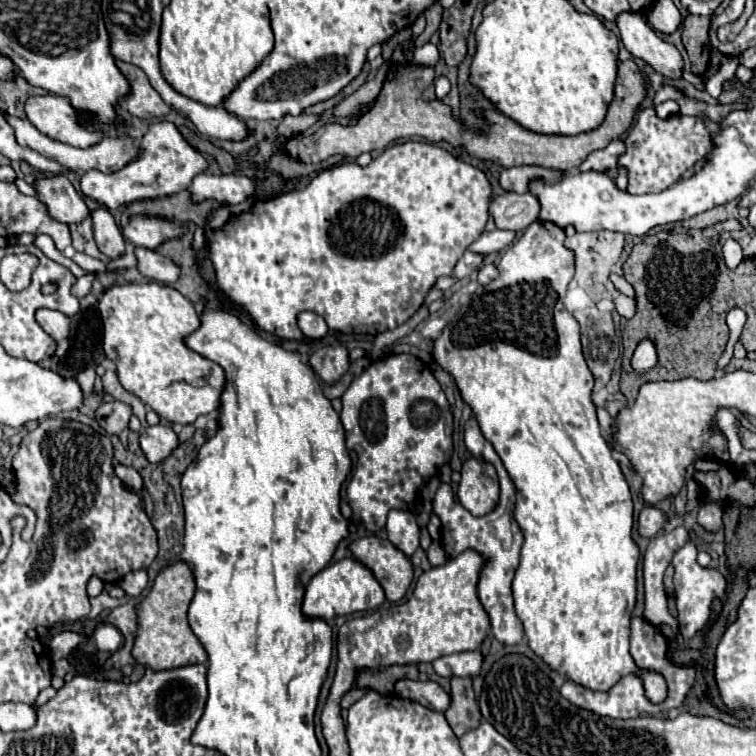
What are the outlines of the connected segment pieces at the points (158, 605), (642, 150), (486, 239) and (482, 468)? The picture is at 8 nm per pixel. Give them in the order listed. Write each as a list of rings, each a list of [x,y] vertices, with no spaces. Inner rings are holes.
[[[185,561],[167,565],[153,583],[151,593],[137,607],[139,629],[133,645],[133,657],[155,671],[175,669],[191,663],[207,663],[207,653],[187,623],[187,609],[195,595],[193,569]]]
[[[643,109],[631,125],[625,143],[627,151],[625,155],[621,155],[619,165],[629,167],[627,191],[633,195],[659,193],[671,187],[675,181],[679,181],[679,177],[689,167],[693,167],[699,159],[705,157],[705,153],[711,147],[711,133],[697,117],[677,113],[669,119],[659,119],[653,109]]]
[[[493,229],[493,231],[485,231],[469,249],[475,253],[495,253],[495,251],[503,251],[505,247],[509,247],[515,239],[513,231],[503,231],[503,229]]]
[[[471,457],[461,469],[457,497],[461,505],[473,515],[487,515],[499,499],[497,473],[491,463]]]

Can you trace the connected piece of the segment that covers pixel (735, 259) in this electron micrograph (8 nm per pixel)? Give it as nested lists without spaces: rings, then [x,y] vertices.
[[[727,239],[723,245],[723,259],[729,269],[735,269],[743,261],[743,251],[741,245],[735,239]]]

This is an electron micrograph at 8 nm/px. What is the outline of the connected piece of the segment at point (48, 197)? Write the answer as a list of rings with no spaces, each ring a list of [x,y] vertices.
[[[55,175],[53,177],[41,177],[33,183],[33,189],[37,191],[37,199],[47,207],[49,215],[55,221],[61,223],[79,223],[89,215],[89,207],[85,205],[83,197],[75,191],[67,175]]]

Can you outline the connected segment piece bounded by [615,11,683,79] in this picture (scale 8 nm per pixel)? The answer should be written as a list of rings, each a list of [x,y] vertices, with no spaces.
[[[621,11],[615,17],[615,23],[621,33],[621,41],[625,49],[633,55],[639,57],[655,67],[661,75],[669,79],[681,77],[683,69],[683,59],[679,51],[671,45],[665,43],[653,27],[649,27],[645,15],[633,13],[633,11]]]

